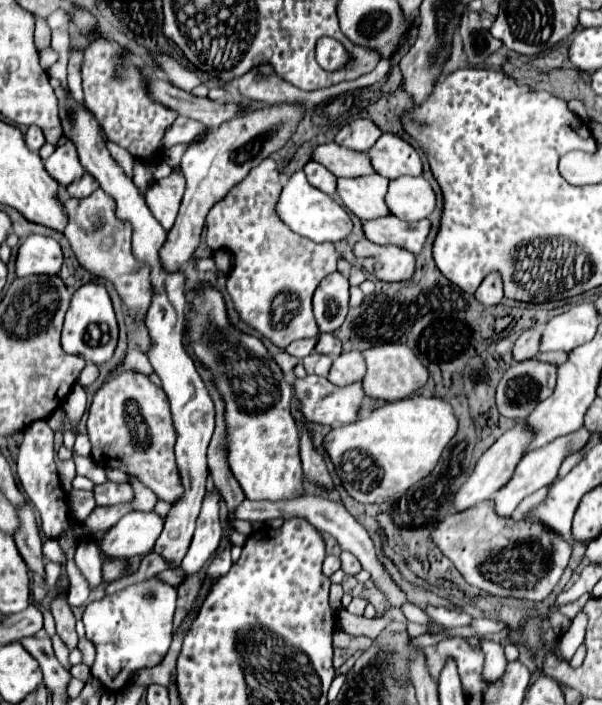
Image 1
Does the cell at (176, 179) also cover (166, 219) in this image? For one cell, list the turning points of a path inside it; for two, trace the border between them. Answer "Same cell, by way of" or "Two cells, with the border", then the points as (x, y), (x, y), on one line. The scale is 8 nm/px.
Same cell, by way of (177, 197)

